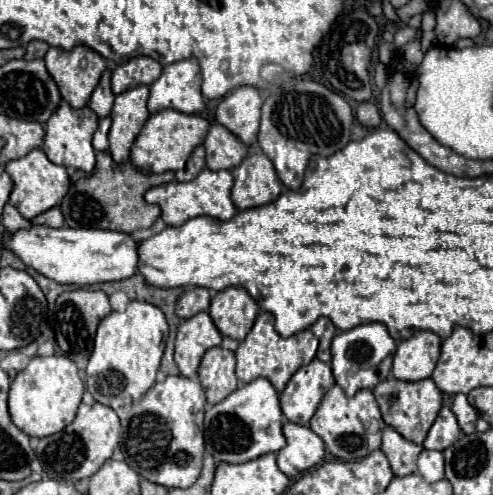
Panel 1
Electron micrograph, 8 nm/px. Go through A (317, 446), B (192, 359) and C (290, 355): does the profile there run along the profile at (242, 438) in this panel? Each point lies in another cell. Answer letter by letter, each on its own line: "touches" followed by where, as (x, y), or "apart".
A: touches (284, 437)
B: apart
C: touches (266, 379)

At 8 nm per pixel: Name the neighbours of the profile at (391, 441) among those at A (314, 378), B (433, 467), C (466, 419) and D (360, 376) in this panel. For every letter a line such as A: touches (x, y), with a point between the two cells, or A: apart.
A: apart
B: touches (416, 461)
C: apart
D: apart

